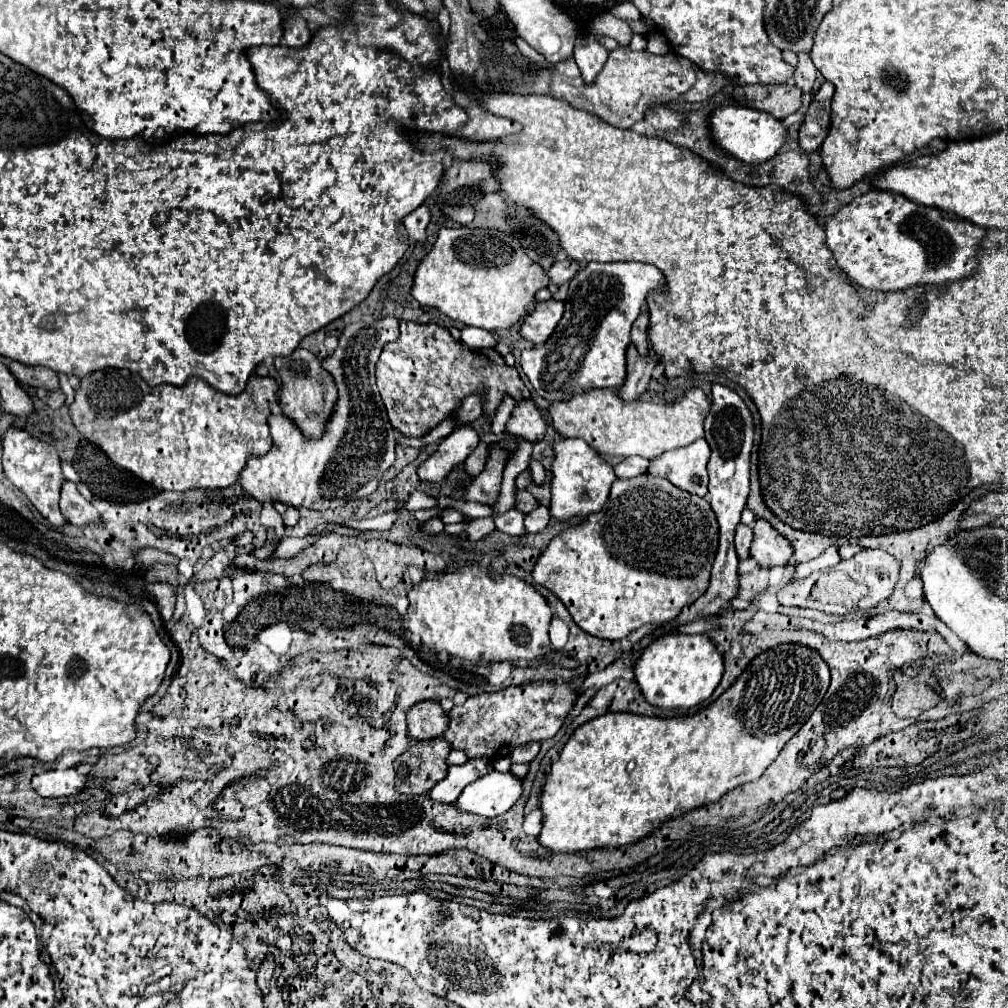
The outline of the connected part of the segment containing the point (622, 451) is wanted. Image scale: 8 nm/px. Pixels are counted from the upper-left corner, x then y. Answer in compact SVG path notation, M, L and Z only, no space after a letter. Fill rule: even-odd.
M592 389L572 399L554 401L548 407L554 429L562 437L584 439L600 455L630 457L640 455L654 459L664 451L684 447L704 437L704 417L710 411L710 401L700 389L690 389L682 399L672 405L658 405L648 401L622 401L614 389Z

